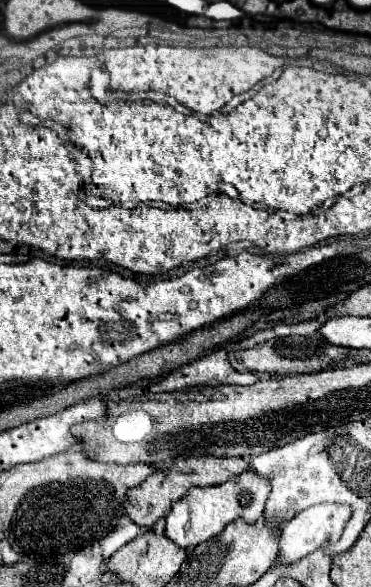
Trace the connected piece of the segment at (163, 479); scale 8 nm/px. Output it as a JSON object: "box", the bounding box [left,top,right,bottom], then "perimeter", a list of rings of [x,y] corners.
{"box":[123,456,249,528],"perimeter":[[[189,456],[189,458],[175,458],[173,462],[165,464],[161,470],[155,470],[147,480],[143,480],[133,490],[127,490],[123,506],[125,514],[137,522],[139,526],[151,528],[159,518],[165,518],[171,510],[171,502],[183,498],[189,488],[193,486],[213,486],[223,484],[229,476],[241,474],[243,470],[249,470],[247,462],[243,458],[211,458],[211,456]]]}

